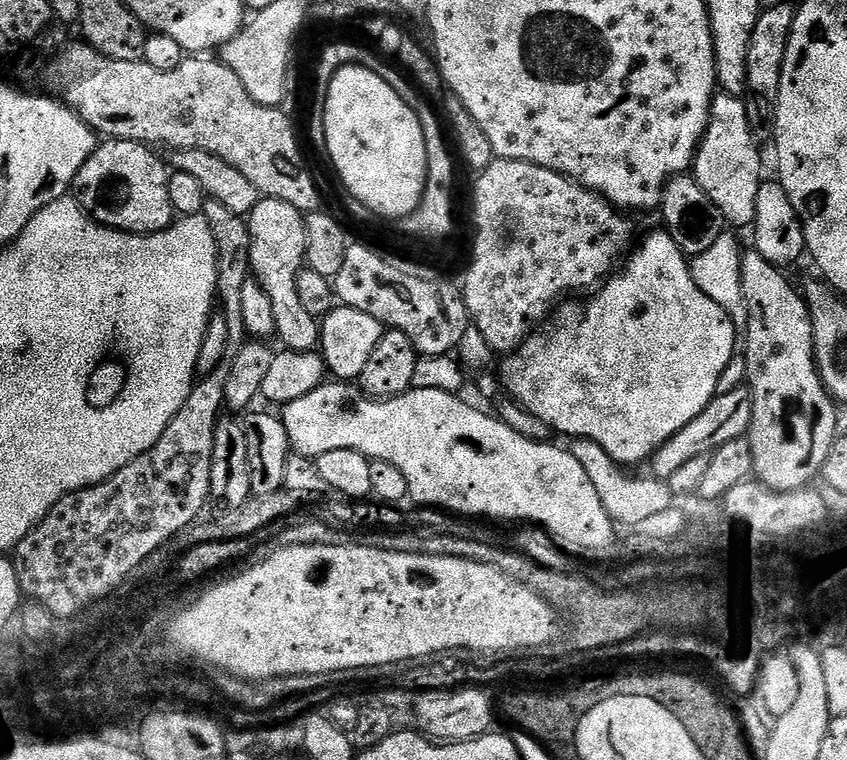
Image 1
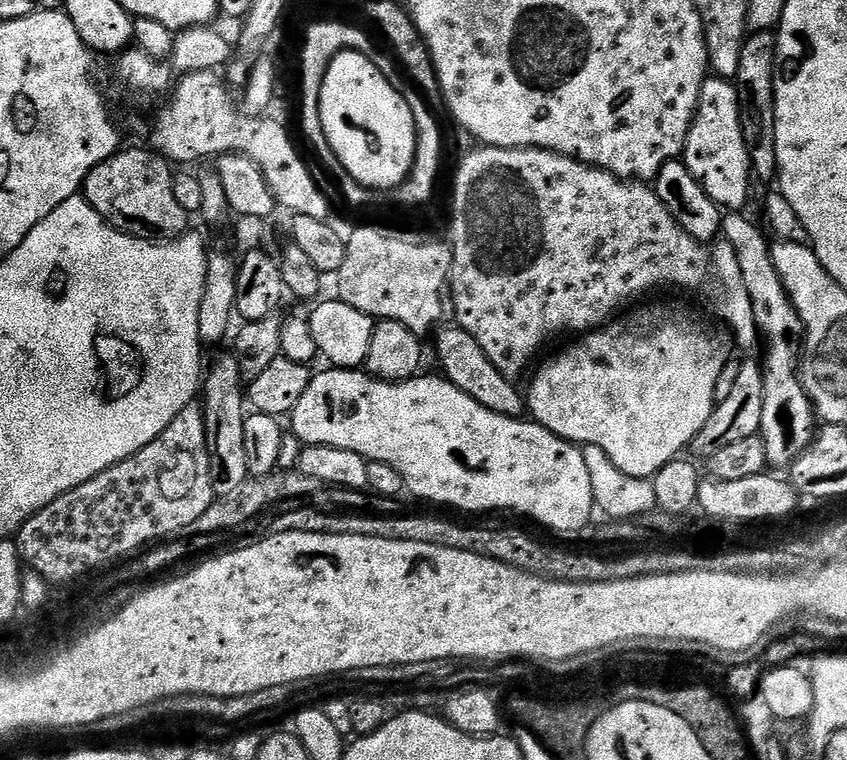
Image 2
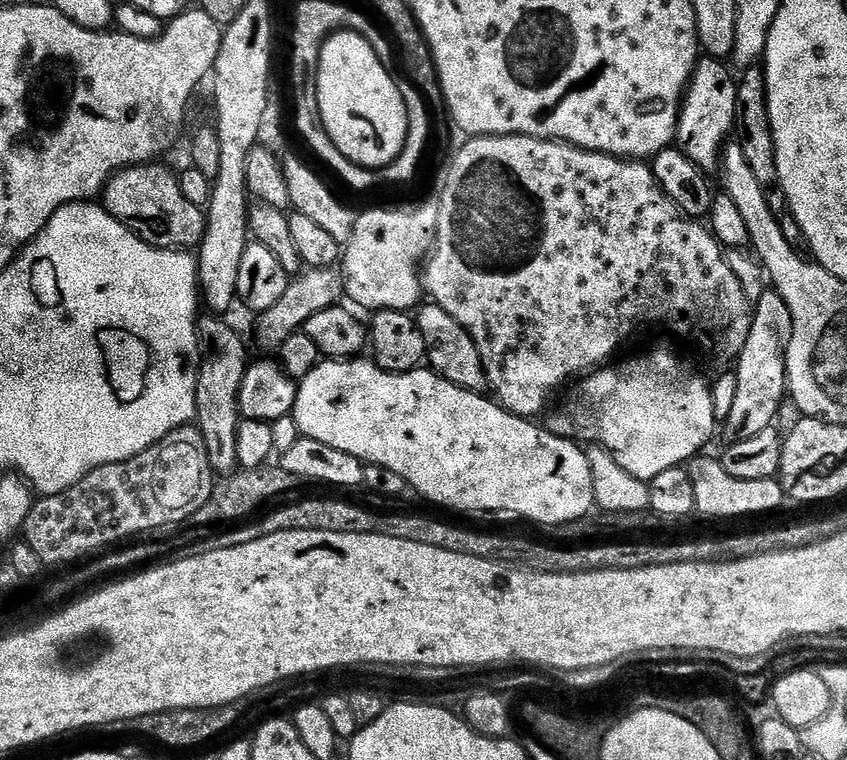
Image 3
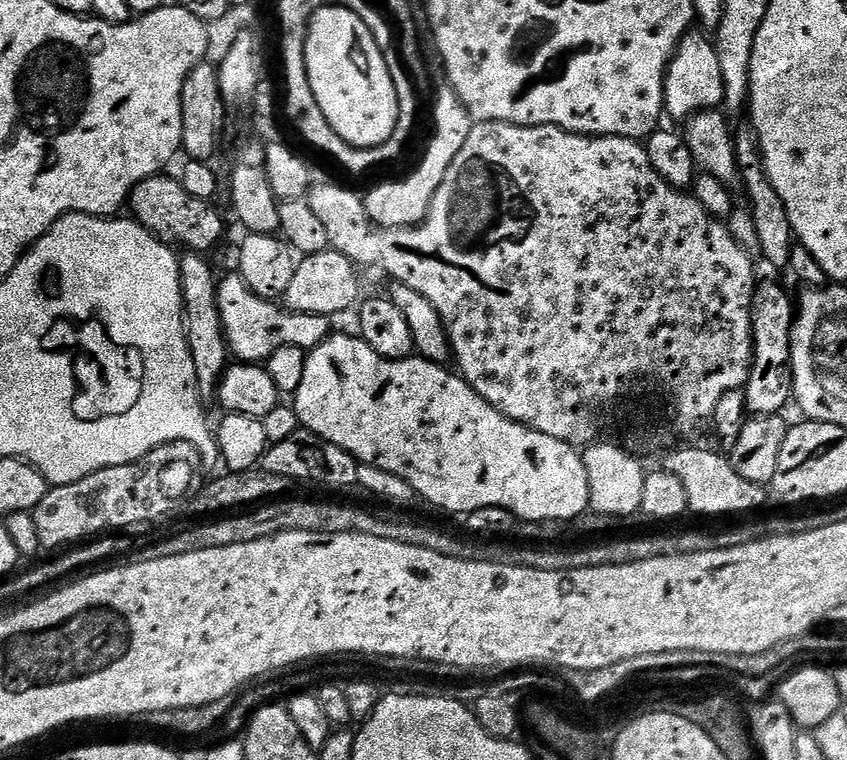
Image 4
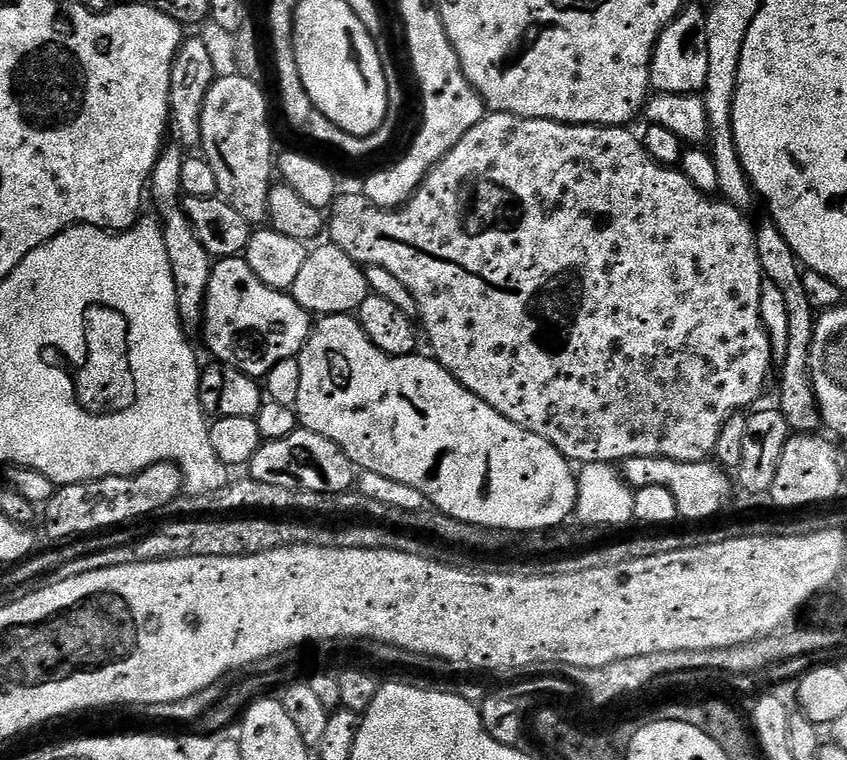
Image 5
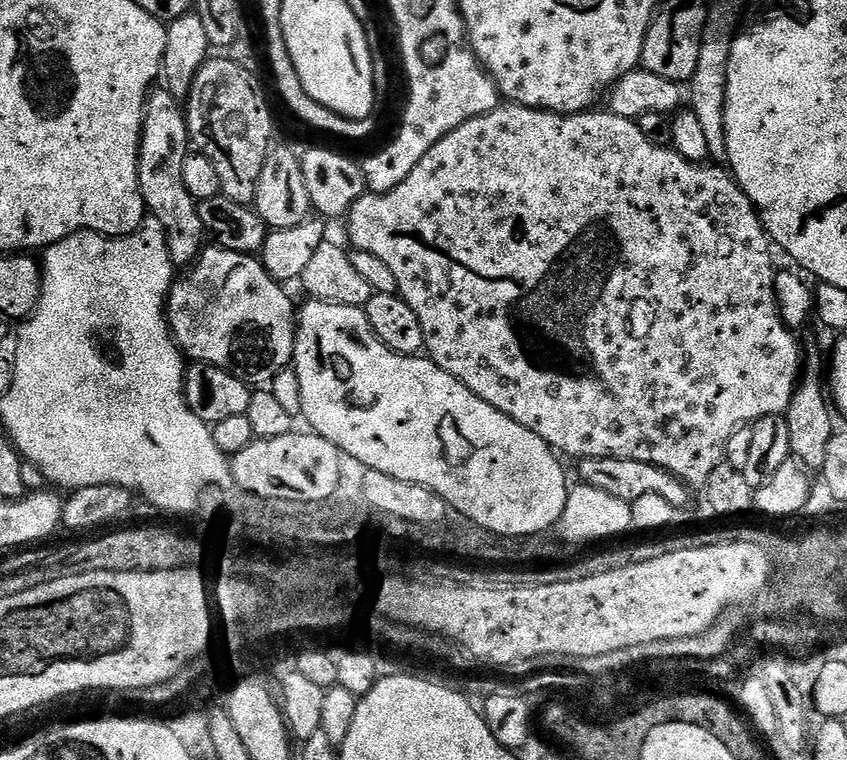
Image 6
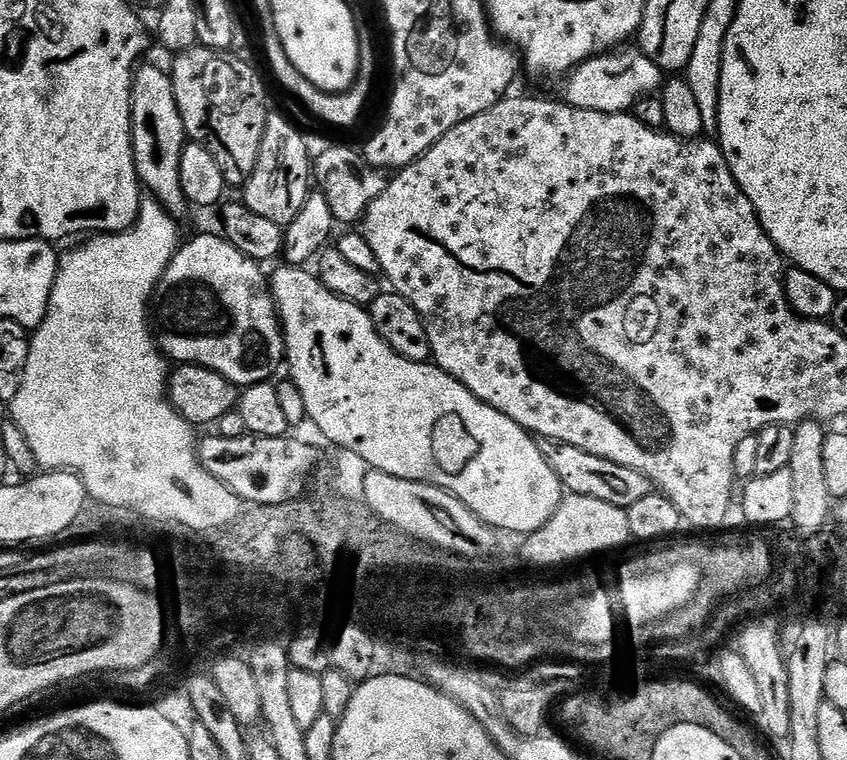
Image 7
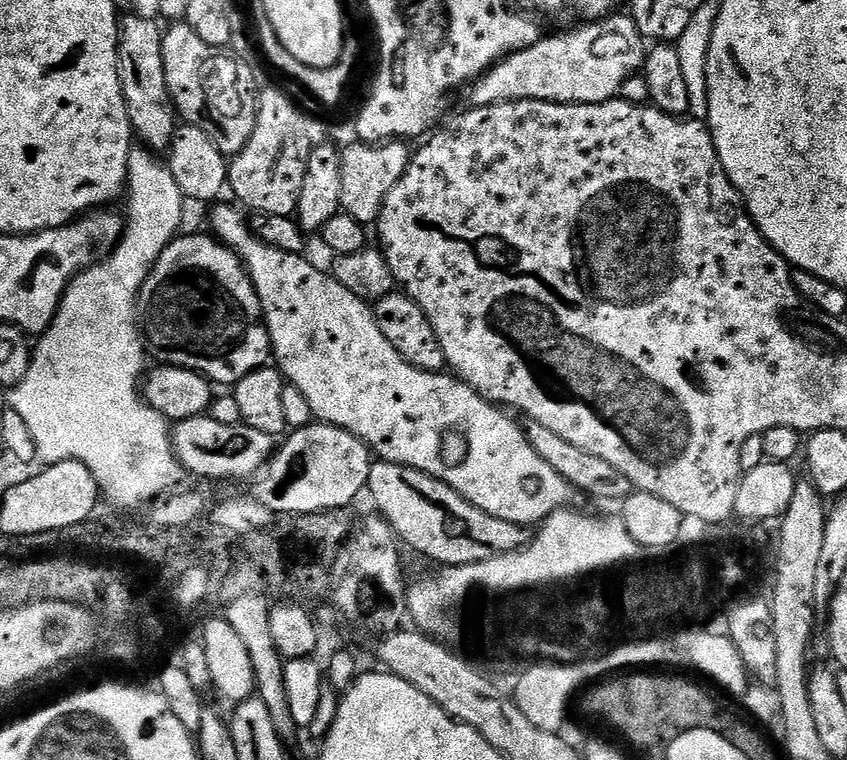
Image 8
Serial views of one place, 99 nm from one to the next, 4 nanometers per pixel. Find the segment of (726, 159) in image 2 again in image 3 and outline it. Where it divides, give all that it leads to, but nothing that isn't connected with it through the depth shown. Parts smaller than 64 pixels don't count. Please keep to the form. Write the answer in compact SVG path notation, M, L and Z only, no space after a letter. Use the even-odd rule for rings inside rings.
M697 59L684 101L680 103L680 117L676 127L675 143L706 174L717 171L720 154L729 143L730 133L736 126L736 85L733 69L723 59Z

